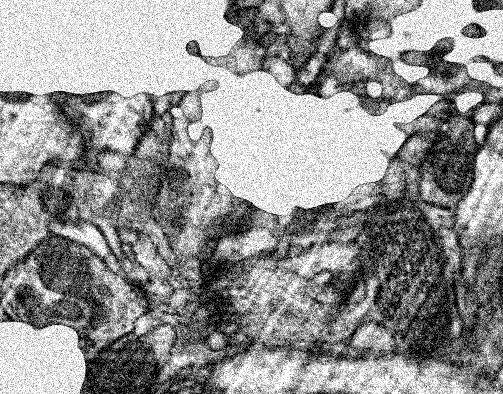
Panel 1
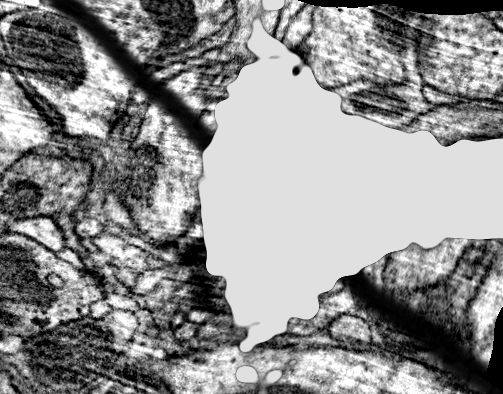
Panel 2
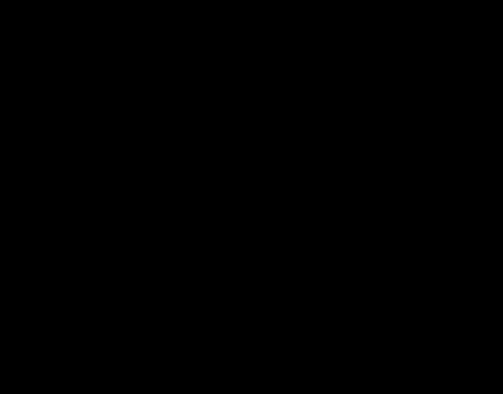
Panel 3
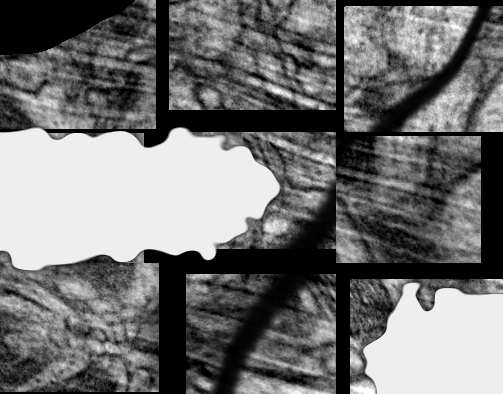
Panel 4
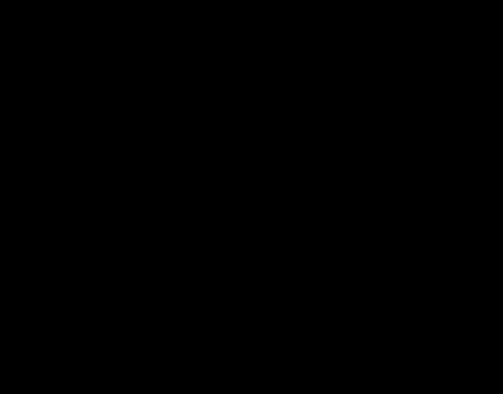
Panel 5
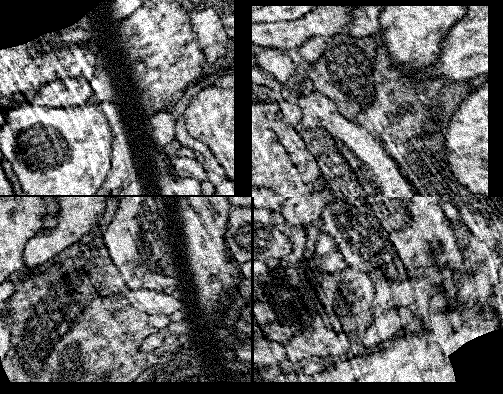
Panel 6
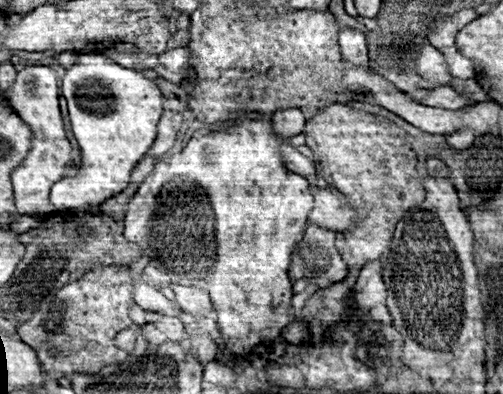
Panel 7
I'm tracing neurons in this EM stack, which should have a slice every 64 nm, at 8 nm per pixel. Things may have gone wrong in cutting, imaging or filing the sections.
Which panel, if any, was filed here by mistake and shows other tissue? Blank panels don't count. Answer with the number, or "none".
none

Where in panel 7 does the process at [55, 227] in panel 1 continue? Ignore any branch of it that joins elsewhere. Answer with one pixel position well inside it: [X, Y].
[151, 300]

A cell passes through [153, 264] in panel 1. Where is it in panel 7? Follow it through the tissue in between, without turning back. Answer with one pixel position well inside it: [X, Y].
[195, 302]

